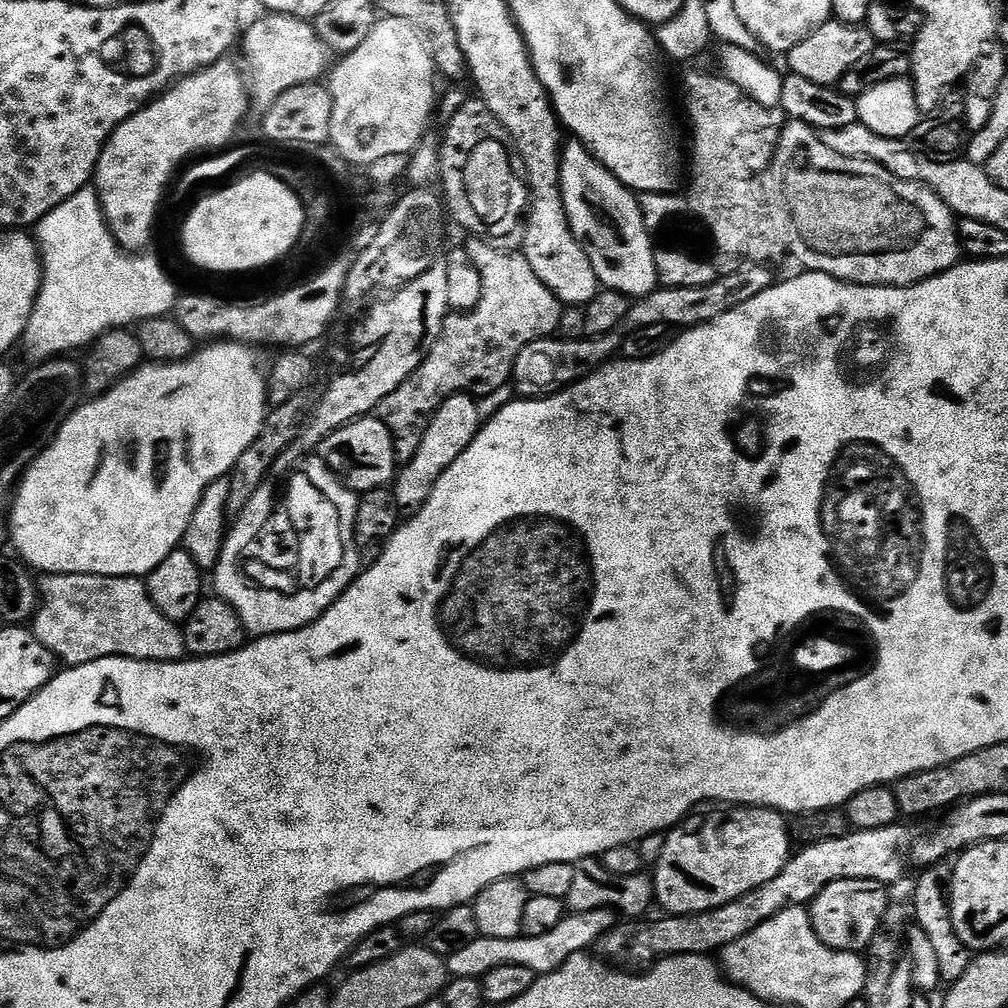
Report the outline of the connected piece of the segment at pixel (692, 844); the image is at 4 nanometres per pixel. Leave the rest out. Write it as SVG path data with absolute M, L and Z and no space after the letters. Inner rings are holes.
M728 806L724 812L712 812L708 817L696 816L700 814L692 814L683 822L676 825L666 835L666 847L662 849L662 858L658 858L658 862L654 865L654 900L657 905L661 904L664 907L665 913L673 916L689 916L690 914L698 914L706 910L714 910L726 906L726 902L734 902L734 898L742 898L742 894L750 894L754 890L758 890L758 886L764 885L765 882L770 882L770 878L778 878L778 874L786 866L788 857L793 855L794 836L788 832L789 817L783 812L778 812L774 808L758 808L755 806Z

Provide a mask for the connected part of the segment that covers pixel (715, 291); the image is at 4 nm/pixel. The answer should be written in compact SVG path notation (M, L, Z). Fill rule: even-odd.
M749 263L728 275L717 275L712 284L706 286L686 286L685 288L657 287L649 291L640 301L633 303L628 309L628 317L623 327L628 330L666 324L676 330L697 328L699 324L710 322L714 318L722 318L730 310L742 306L742 302L750 302L750 298L758 298L774 283L771 267L767 263Z

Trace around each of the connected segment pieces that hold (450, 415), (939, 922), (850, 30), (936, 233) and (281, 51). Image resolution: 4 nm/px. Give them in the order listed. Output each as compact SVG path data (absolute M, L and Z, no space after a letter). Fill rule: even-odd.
M469 393L454 394L446 398L442 406L438 406L430 426L426 426L426 434L422 434L422 442L418 445L414 458L407 460L396 473L394 491L401 513L415 514L427 506L430 494L434 494L434 486L438 486L438 478L442 478L442 474L446 474L446 470L450 470L450 466L462 458L481 427L476 400Z
M948 862L939 864L929 864L923 869L924 872L916 880L916 893L910 899L910 908L914 913L915 923L930 938L934 950L938 957L938 968L940 970L941 981L945 985L951 986L970 970L970 962L973 958L972 949L958 938L958 930L954 930L952 921L952 906L949 893L952 891L952 870L953 865Z
M832 18L828 23L818 25L786 53L787 71L810 82L836 86L847 72L865 63L877 47L874 34L870 34L867 26L843 24L841 20Z
M797 120L783 125L778 140L781 145L796 147L796 153L791 153L789 168L783 172L785 194L798 226L796 235L808 247L806 261L815 265L815 272L824 272L847 284L909 288L961 263L958 220L938 193L917 181L898 178L872 160L860 160L857 156L845 158L820 140L817 129Z
M264 14L261 20L256 20L252 25L247 25L242 36L242 48L244 44L244 56L248 59L250 67L256 71L256 77L250 80L250 104L253 109L267 110L279 96L286 90L290 90L299 84L314 84L321 79L320 75L327 73L330 68L328 56L330 49L320 37L319 32L307 19L299 16L282 16L279 14Z

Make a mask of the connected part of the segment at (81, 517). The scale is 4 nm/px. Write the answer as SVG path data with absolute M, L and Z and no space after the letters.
M212 342L207 346L201 347L198 354L193 354L187 360L174 360L171 362L145 362L131 372L124 380L119 380L108 392L103 396L89 399L87 402L81 403L74 415L71 416L66 423L60 428L60 433L54 437L51 444L47 445L37 456L36 460L30 465L27 472L24 473L18 487L14 492L14 499L10 504L10 540L16 543L19 559L25 565L31 566L40 574L94 574L95 576L135 576L137 578L147 577L149 572L153 572L158 565L172 552L177 551L181 547L184 539L184 531L188 529L190 518L194 514L194 510L198 506L198 502L202 498L202 494L216 480L223 480L235 469L238 458L242 458L242 454L246 454L246 450L260 437L260 431L264 428L265 419L270 411L270 384L266 379L266 372L260 369L260 360L256 357L257 349L255 347L242 344L239 342Z

